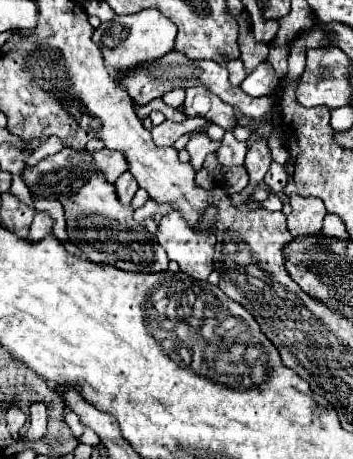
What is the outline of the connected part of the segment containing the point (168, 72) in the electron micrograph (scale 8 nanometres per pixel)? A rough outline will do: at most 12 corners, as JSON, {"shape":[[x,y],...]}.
{"shape":[[170,50],[116,72],[136,106],[174,88],[206,86],[256,122],[270,118],[270,96],[252,98],[232,86],[212,60]]}

